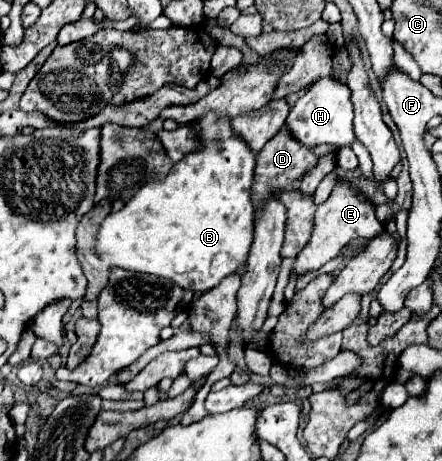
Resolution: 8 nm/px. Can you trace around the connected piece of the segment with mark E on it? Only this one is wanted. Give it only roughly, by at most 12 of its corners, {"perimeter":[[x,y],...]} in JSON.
{"perimeter":[[341,181],[295,257],[301,277],[349,241],[383,233],[365,193]]}

